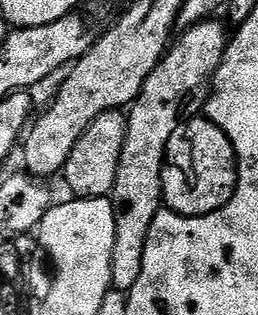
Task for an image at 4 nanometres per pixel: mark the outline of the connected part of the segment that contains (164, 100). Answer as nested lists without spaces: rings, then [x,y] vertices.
[[[220,19],[203,21],[183,30],[171,42],[168,52],[154,67],[142,91],[127,110],[126,143],[122,147],[122,159],[118,163],[118,179],[114,179],[114,187],[110,194],[114,207],[114,251],[110,259],[110,279],[112,288],[124,294],[132,290],[134,283],[138,283],[138,275],[142,275],[142,255],[146,255],[146,239],[150,235],[150,223],[154,223],[156,216],[162,212],[162,171],[167,144],[170,143],[170,137],[178,130],[180,124],[201,116],[202,110],[207,106],[208,94],[212,91],[212,80],[222,63],[224,52],[228,49],[229,40],[229,30],[224,30]]]

